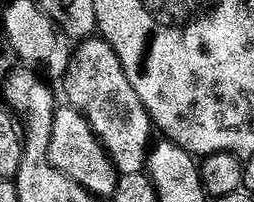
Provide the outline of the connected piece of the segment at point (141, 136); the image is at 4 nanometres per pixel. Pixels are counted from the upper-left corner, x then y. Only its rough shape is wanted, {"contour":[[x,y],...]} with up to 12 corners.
{"contour":[[105,38],[78,56],[78,88],[117,167],[145,169],[150,112]]}

